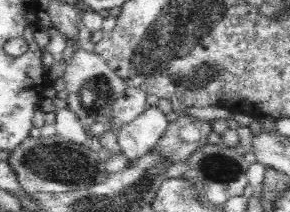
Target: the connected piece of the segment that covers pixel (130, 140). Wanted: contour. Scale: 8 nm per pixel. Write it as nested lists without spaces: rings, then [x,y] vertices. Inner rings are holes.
[[[157,106],[147,108],[132,122],[125,124],[117,135],[121,153],[129,160],[143,157],[159,143],[169,128],[169,119]]]

